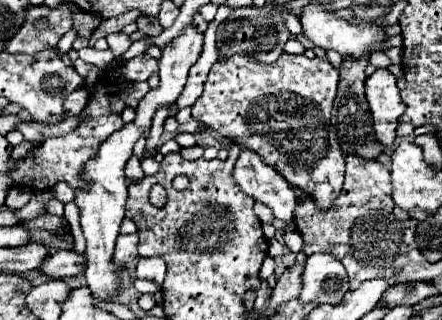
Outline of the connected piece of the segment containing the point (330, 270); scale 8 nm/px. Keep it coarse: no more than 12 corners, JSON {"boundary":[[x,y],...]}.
{"boundary":[[309,256],[301,304],[339,304],[349,290],[343,264]]}

